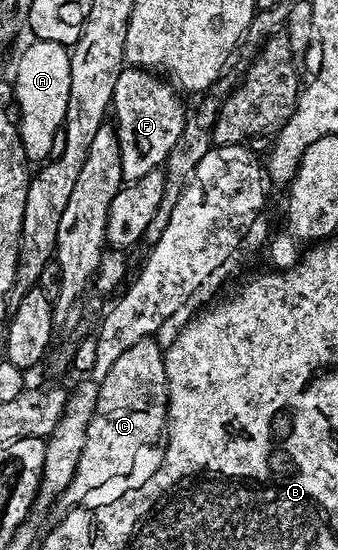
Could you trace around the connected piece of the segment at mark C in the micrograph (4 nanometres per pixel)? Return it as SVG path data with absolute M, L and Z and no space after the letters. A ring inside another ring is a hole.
M148 338L134 343L120 356L99 385L97 406L89 422L85 446L77 462L77 470L67 489L61 494L62 503L75 506L102 484L123 476L135 464L139 451L146 444L160 439L167 423L167 375L163 361L164 349L158 339Z

